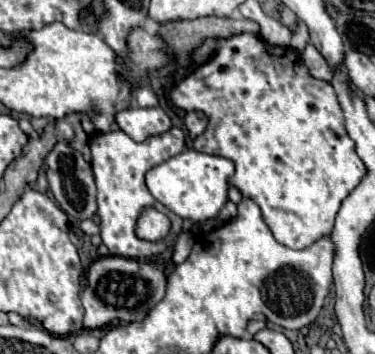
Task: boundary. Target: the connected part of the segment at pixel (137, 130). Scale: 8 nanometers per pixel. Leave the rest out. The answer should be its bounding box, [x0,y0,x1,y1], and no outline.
[116,107,172,143]

